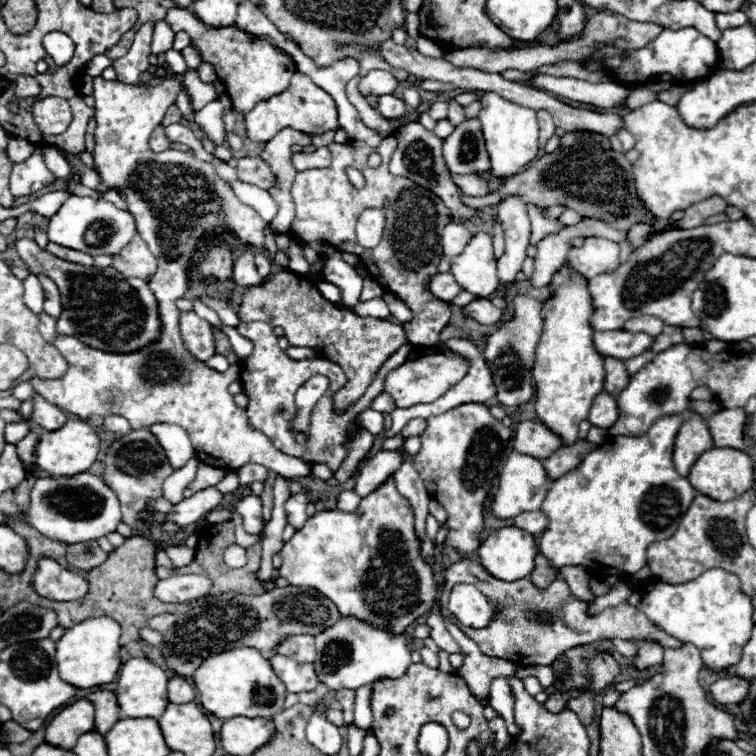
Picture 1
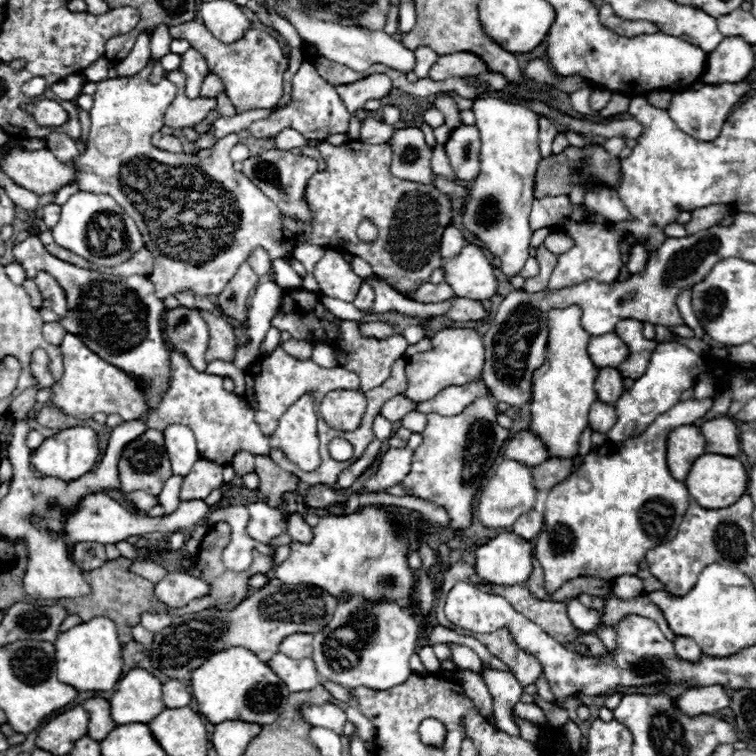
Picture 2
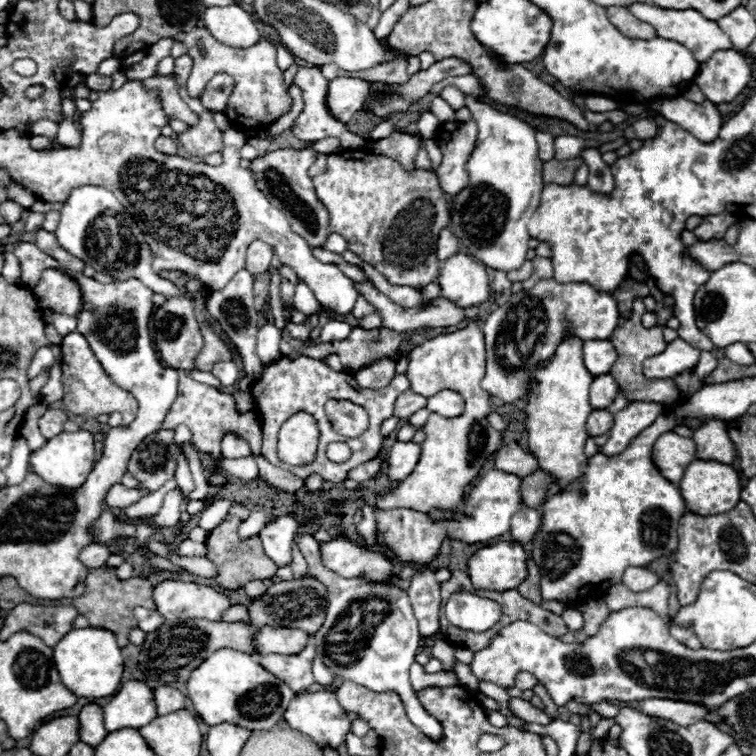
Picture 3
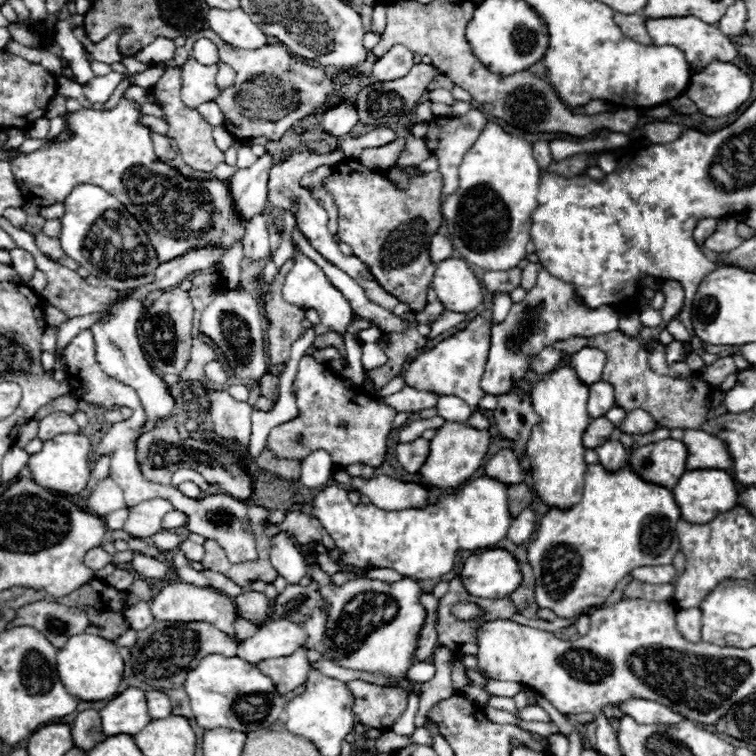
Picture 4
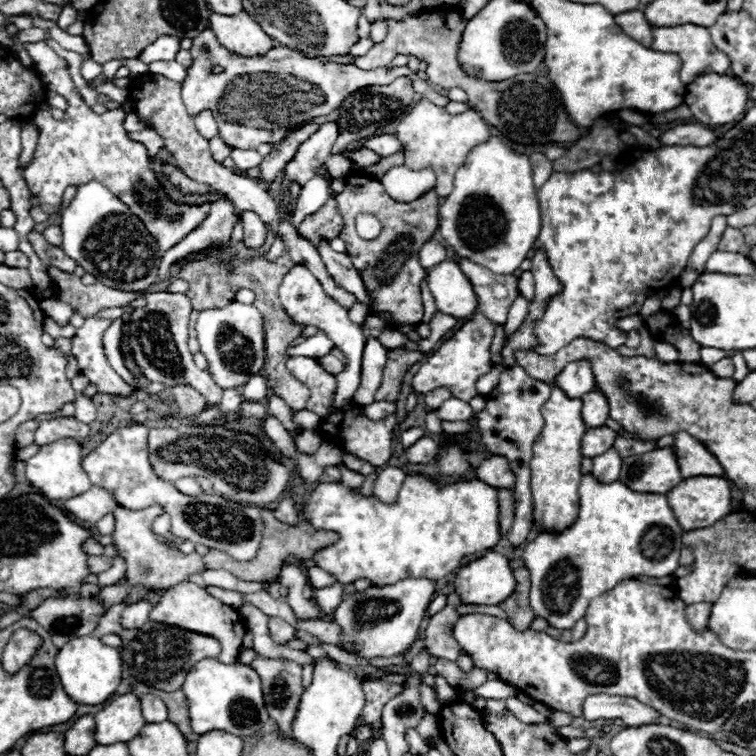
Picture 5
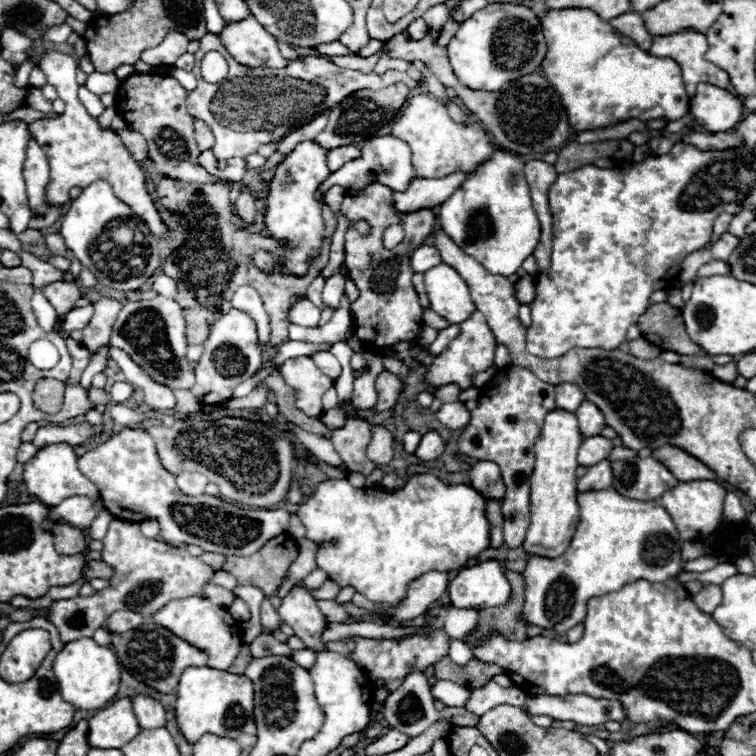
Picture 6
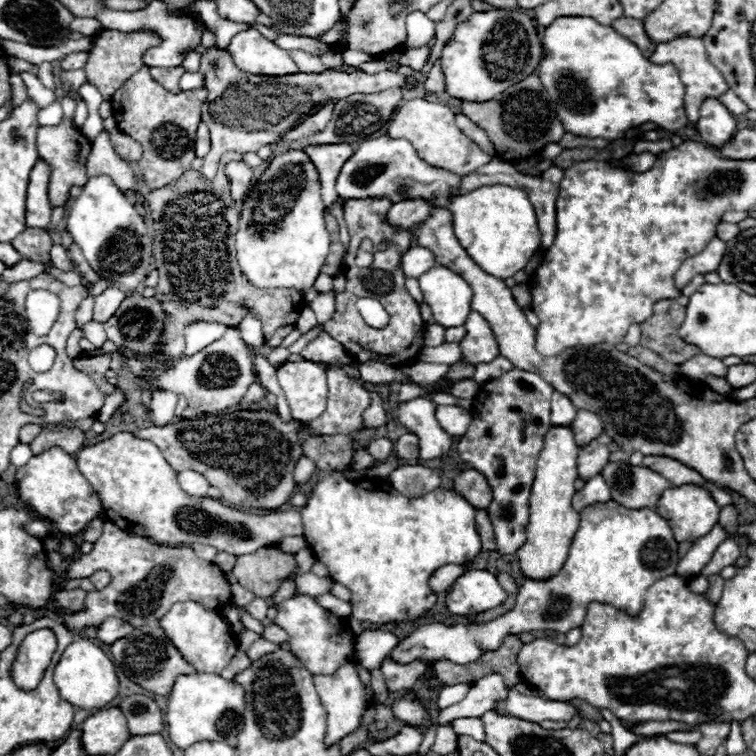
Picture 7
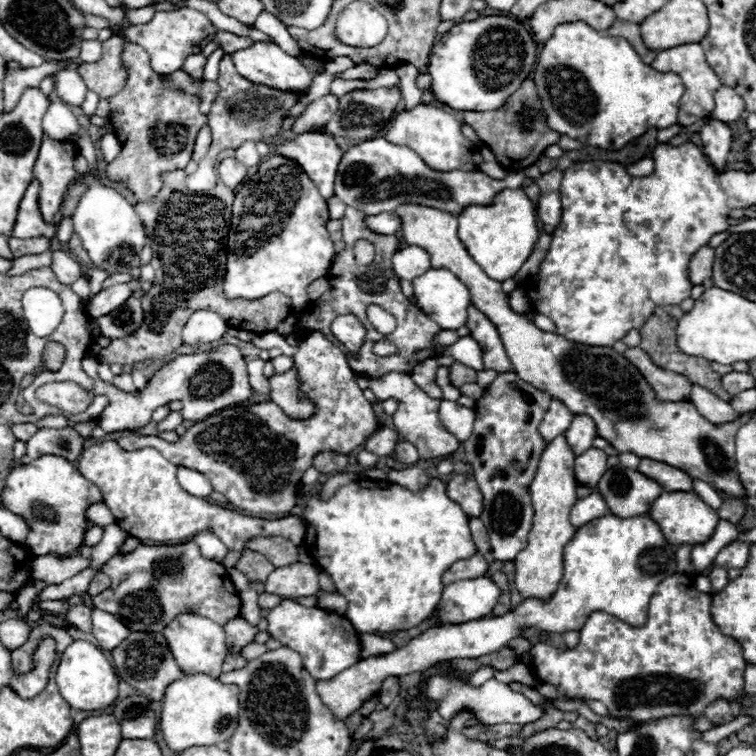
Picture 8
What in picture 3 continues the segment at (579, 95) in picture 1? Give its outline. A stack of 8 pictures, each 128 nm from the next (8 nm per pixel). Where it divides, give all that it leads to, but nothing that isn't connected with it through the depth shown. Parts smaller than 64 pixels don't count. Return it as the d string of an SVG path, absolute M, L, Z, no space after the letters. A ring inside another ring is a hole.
M594 94L586 96L584 106L586 106L590 112L610 112L610 110L616 110L616 108L618 108L618 104L616 104L614 100L610 100L610 98L606 98L606 96L594 96Z

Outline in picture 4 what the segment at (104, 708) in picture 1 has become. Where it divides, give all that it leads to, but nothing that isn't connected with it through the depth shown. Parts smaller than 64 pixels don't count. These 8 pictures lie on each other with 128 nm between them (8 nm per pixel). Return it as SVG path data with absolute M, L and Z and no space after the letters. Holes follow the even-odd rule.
M84 710L76 716L72 724L72 742L80 750L92 750L106 736L100 728L100 714L96 710Z

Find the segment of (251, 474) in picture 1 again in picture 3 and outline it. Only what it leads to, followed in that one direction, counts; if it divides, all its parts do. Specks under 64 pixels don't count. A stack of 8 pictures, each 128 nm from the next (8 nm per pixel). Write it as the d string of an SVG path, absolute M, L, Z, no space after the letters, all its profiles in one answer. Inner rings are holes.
M228 432L222 438L222 456L224 458L244 458L244 456L250 456L250 454L252 454L250 446L242 436Z

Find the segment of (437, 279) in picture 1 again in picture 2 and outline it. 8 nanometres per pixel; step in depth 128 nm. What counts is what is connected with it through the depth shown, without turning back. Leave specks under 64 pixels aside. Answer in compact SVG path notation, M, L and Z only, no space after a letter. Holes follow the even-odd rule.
M424 282L422 286L418 286L414 292L410 292L410 300L414 302L422 302L422 304L434 304L434 302L444 302L450 300L454 294L450 290L450 286L446 282L440 284L430 284Z

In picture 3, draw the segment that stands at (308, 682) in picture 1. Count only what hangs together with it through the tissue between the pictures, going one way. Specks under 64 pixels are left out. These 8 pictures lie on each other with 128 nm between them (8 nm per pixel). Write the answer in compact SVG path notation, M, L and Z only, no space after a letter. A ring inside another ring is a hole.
M310 642L298 654L290 654L290 656L270 654L270 656L262 656L258 662L262 668L270 670L270 674L282 678L282 682L286 682L294 692L300 692L314 684L314 676L312 676L314 656L316 656L316 648Z

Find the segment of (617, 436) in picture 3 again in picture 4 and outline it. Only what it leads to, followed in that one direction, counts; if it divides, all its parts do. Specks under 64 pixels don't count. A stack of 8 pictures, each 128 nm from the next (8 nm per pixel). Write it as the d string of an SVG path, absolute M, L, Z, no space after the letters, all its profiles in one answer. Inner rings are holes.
M642 410L630 412L630 414L626 416L626 420L624 420L624 424L620 426L620 430L626 432L626 434L646 434L646 432L650 432L650 430L654 430L654 428L656 428L656 426L654 426L652 418L650 418L646 412L642 412ZM606 442L604 446L600 446L596 450L596 454L598 454L598 462L610 472L620 470L624 466L624 462L626 462L626 456L628 456L620 442Z

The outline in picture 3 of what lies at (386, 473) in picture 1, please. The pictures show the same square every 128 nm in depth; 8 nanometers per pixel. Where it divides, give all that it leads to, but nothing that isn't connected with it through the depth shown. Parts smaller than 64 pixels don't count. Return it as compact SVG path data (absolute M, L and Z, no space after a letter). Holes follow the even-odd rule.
M396 442L388 456L388 466L390 466L388 476L392 480L402 482L406 476L410 476L410 472L418 464L420 452L422 452L422 446L416 442Z

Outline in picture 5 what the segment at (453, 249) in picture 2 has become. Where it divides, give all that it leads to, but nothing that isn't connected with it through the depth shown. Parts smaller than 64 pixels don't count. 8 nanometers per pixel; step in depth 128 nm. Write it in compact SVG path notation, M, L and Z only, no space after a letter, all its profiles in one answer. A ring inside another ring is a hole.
M430 240L430 242L426 242L426 244L420 248L418 258L420 258L422 268L430 270L432 266L436 266L436 264L440 264L440 262L446 260L446 248L444 248L440 242Z

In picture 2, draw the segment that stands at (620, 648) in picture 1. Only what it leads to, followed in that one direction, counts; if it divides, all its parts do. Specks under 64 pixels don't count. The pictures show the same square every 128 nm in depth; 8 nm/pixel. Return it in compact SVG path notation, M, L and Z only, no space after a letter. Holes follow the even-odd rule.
M600 622L594 631L609 651L616 647L616 633L612 627L605 626Z

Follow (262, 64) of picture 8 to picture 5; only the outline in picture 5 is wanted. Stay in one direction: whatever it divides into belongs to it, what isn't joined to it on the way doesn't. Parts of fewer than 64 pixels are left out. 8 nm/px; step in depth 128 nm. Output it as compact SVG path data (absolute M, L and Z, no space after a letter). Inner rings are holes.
M214 12L210 16L210 28L222 46L246 58L262 56L276 46L276 42L258 26L258 22L254 22L248 12L236 16L222 16Z

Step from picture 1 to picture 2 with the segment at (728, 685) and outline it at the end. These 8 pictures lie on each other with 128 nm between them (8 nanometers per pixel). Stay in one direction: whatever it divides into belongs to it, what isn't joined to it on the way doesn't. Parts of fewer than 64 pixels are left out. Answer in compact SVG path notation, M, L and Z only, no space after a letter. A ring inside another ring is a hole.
M722 686L692 688L676 696L674 704L688 716L700 716L700 714L714 714L722 708L728 708L730 696L726 690L722 690Z

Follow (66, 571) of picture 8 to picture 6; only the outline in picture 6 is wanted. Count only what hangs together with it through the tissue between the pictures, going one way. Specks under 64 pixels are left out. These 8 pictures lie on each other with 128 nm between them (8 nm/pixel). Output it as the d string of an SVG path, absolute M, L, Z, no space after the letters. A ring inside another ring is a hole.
M112 520L102 544L102 562L106 562L114 570L110 586L102 588L94 596L58 600L50 606L48 618L50 622L54 622L54 626L58 626L62 642L92 638L92 634L102 628L106 618L116 610L134 610L148 618L170 600L186 596L206 598L204 586L214 576L214 568L202 562L198 556L188 554L186 548L176 548L166 542L142 536L140 524Z

